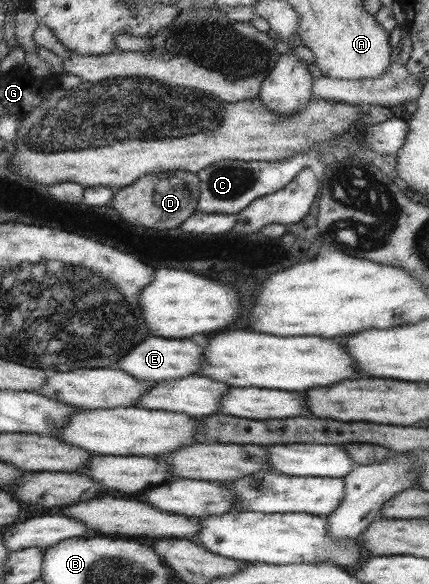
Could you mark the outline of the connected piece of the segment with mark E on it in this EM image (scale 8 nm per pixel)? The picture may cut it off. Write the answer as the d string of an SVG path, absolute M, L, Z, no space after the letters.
M146 337L140 341L140 344L135 345L128 354L124 354L118 360L118 369L122 369L124 373L128 373L130 377L142 379L142 381L159 382L164 380L173 380L194 371L198 371L198 359L204 356L204 347L194 345L194 342L187 338L182 339L160 339L160 337Z

